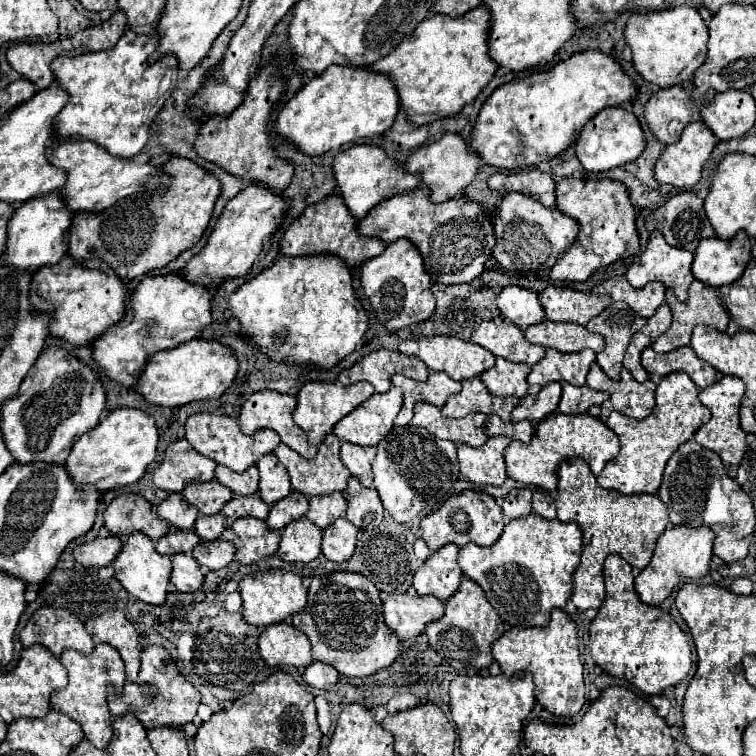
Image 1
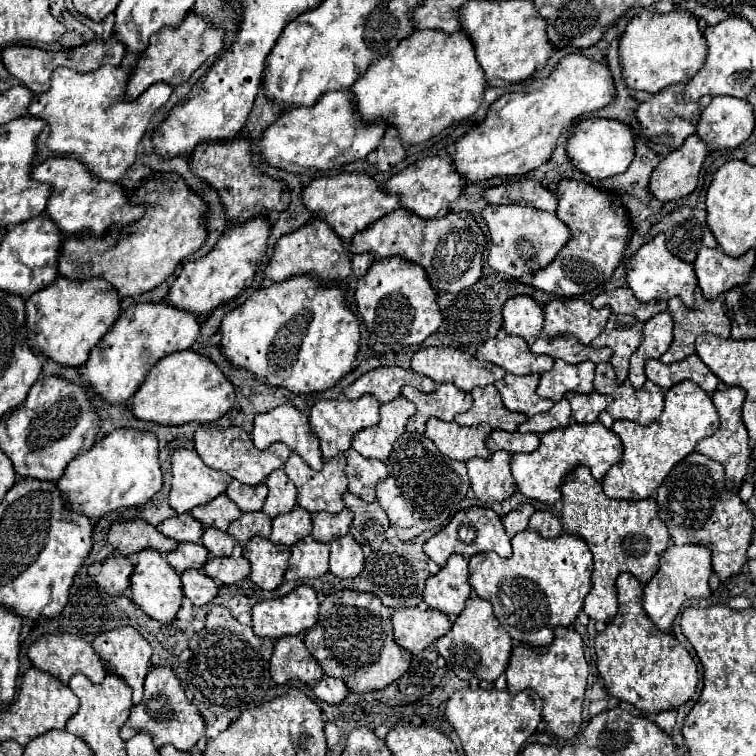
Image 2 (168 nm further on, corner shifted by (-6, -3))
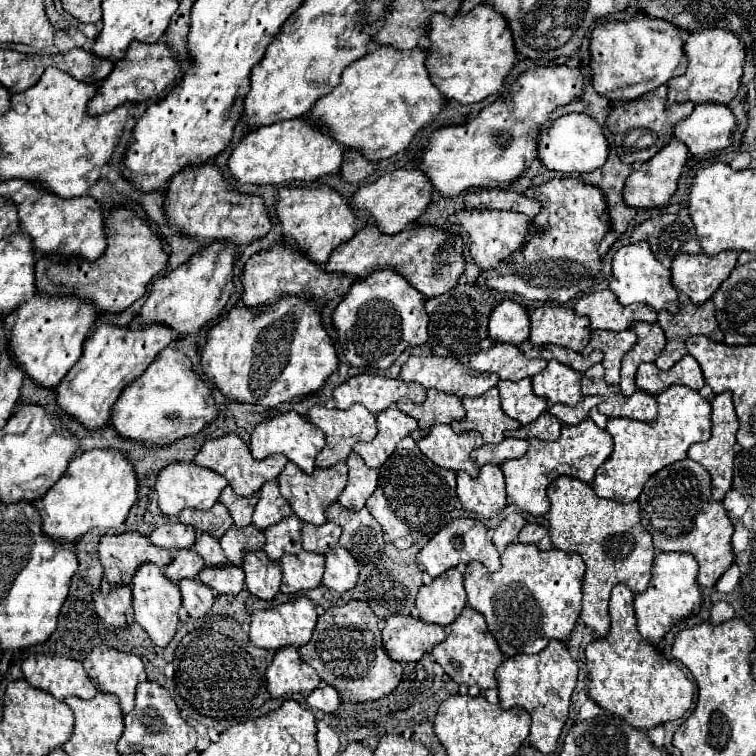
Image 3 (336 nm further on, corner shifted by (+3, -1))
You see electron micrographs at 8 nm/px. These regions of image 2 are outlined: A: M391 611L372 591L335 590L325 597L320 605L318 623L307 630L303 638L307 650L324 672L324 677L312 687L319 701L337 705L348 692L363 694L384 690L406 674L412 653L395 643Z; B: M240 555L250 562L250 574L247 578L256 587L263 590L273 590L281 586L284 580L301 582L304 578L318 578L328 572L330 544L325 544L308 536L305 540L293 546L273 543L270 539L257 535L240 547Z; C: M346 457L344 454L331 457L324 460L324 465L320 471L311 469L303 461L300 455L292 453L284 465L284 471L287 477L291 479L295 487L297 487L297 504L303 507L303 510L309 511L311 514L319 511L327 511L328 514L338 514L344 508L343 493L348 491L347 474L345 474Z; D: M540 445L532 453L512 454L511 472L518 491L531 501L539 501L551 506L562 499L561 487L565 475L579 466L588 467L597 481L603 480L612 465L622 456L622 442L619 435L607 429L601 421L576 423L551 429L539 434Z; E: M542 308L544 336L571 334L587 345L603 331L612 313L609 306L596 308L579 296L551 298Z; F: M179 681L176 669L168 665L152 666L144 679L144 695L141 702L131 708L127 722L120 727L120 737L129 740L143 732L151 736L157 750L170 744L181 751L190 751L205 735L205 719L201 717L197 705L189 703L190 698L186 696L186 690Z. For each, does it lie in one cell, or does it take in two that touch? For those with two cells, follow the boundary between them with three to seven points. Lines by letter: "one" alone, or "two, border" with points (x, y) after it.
A: two, border (324, 675), (327, 674), (340, 678), (350, 691)
B: two, border (290, 546), (288, 565), (283, 575), (285, 578)
C: one
D: one
E: one
F: one

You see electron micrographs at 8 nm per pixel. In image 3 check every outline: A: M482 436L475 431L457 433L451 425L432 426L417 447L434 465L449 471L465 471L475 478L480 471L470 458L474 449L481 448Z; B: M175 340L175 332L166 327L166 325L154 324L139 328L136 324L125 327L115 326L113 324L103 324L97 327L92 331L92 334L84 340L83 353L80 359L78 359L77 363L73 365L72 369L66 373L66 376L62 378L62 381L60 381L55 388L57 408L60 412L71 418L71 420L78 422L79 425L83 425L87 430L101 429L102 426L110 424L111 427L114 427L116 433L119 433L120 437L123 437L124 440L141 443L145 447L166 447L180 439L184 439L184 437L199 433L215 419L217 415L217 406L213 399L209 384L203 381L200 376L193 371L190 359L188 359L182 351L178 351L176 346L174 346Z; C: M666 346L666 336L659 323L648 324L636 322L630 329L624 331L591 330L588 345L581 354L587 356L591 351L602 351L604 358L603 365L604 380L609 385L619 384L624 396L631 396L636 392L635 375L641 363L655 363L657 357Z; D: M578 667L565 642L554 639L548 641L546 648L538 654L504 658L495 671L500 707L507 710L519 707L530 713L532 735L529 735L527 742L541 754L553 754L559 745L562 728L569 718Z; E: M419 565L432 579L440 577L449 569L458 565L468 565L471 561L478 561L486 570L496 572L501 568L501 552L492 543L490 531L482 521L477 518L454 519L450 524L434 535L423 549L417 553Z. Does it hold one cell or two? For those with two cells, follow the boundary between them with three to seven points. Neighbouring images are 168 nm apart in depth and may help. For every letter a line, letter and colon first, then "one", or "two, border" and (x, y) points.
A: one
B: two, border (173, 345), (166, 346), (121, 391), (111, 406), (109, 423)
C: two, border (631, 327), (636, 335), (636, 340), (620, 361), (619, 383)
D: one
E: one

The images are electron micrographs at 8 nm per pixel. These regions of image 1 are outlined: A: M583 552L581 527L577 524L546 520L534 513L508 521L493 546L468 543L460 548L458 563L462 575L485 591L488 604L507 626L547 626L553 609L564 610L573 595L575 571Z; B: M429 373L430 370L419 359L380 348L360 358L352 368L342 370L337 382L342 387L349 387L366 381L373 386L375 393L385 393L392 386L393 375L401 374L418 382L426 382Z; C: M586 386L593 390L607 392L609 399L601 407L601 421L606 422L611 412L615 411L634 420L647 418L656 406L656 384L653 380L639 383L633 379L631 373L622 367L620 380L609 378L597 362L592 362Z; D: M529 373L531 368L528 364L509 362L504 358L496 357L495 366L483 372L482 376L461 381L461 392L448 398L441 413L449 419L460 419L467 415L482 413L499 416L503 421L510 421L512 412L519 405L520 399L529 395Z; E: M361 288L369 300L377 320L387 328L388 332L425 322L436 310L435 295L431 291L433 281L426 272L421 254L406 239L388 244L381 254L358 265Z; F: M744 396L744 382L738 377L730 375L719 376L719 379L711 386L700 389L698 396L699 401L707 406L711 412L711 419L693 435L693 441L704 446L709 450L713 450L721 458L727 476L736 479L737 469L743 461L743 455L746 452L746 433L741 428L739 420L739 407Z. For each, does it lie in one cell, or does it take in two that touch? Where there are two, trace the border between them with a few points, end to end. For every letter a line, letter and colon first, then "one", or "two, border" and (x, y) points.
A: one
B: one
C: one
D: two, border (480, 376), (480, 380), (494, 395), (515, 395), (519, 399)
E: one
F: one

